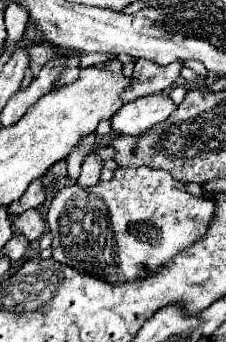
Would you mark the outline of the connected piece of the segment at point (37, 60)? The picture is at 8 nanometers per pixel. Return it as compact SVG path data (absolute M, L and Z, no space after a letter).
M46 44L30 46L28 48L28 58L30 58L30 70L32 70L34 77L38 76L38 72L40 72L46 58L56 58L60 54L64 54L64 50L52 48L52 46L46 46Z

